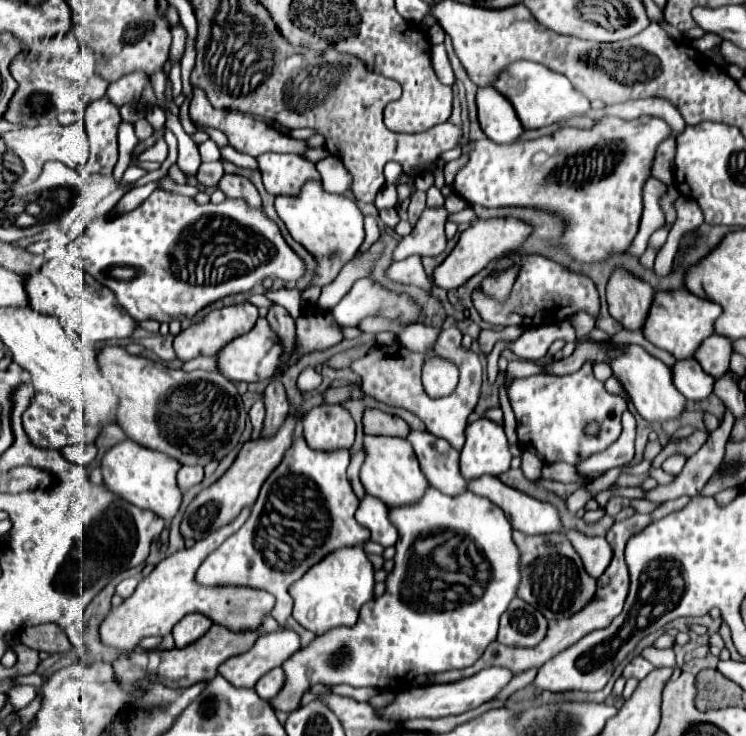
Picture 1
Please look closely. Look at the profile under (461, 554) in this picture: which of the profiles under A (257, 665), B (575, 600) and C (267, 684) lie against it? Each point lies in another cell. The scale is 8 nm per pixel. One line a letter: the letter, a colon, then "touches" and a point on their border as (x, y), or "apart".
A: touches (291, 657)
B: touches (520, 561)
C: touches (283, 686)

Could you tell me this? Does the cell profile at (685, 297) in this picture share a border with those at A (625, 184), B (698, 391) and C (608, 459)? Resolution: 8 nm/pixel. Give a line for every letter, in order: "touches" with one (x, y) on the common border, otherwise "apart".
A: apart
B: touches (686, 358)
C: apart

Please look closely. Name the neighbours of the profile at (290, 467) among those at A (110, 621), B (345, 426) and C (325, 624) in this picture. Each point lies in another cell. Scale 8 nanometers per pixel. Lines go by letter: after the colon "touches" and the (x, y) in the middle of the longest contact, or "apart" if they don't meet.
A: touches (234, 584)
B: touches (321, 450)
C: touches (313, 566)

